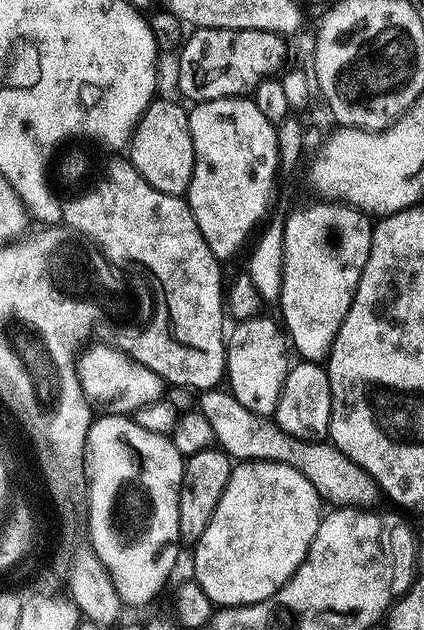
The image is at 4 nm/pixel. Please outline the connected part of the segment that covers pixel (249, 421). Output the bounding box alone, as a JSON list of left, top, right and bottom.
[195,387,379,510]

